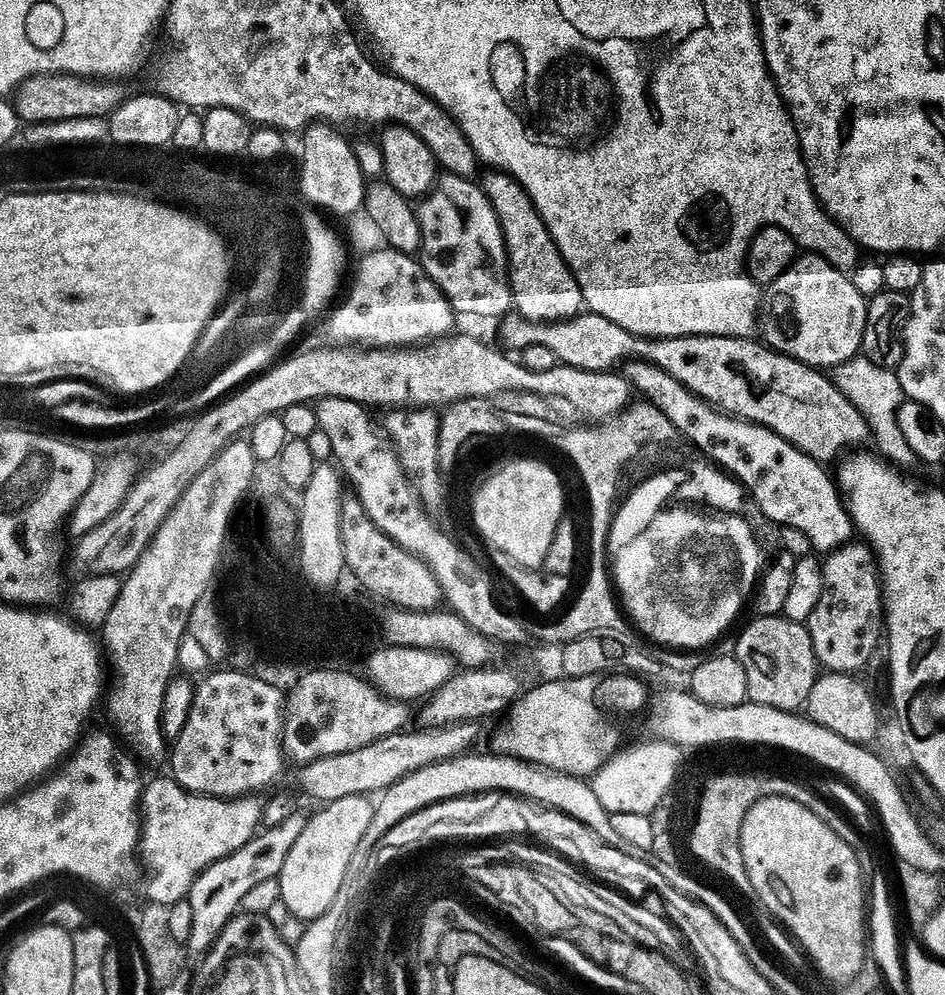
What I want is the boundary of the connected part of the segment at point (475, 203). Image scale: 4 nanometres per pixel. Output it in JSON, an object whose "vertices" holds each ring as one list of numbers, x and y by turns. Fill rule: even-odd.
{"vertices":[[441,175,436,181,435,188,419,201,418,207,415,209,417,220,420,223,421,244,418,253,418,263,424,267,424,272,436,283,442,290,442,294,450,302,450,306,461,317,477,316,480,320,496,320,507,317,513,311,512,302,512,283,508,277,508,251,502,234,502,226,498,222,498,214,494,214,494,206,490,202,490,198,486,198,483,187,479,183,467,180,461,176]]}

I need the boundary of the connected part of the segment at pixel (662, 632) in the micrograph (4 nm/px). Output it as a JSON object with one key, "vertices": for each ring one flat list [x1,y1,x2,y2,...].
{"vertices":[[668,470,657,471,655,475,633,489,627,499,619,505,619,511,616,513,611,535,608,538,607,551,610,553,610,572,614,577,614,588,622,601,623,611,630,617,633,625,636,623,650,639,657,640,655,642,657,645,667,646,673,650,704,650,707,644,715,645,731,629,728,627,739,618,740,607,744,604,744,568,759,562,760,548,756,545,756,536,752,533,751,526,744,521,743,515,706,514,708,516,703,516,703,511,694,510,698,512,691,512,693,509,688,506,660,508,663,506,664,500,673,499,677,495,678,484,677,481,672,481,671,474,673,475]]}

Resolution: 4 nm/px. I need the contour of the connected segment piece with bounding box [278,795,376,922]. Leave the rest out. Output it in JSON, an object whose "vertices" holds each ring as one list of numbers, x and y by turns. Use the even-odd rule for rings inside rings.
{"vertices":[[367,795,338,798,332,803,325,803,321,812,309,819,308,825,302,830,302,838,294,842,294,850,290,850,290,858,286,858,286,866,282,866,280,881,280,904,288,907,292,916,297,916,303,922,319,919,334,906,334,898,340,896,342,882,346,882,346,870,350,869,350,862,354,858,354,850,358,850,358,842,366,838,366,830,374,819,376,804]]}

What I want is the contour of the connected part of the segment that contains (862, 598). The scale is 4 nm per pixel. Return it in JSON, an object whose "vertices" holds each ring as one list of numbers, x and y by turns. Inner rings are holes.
{"vertices":[[849,542,842,545,841,548,834,549,832,552,827,553,823,557,822,563,824,565,824,589,822,590,822,599,818,602,818,606,814,610,814,614,810,614,810,618,807,622,808,633,810,638,814,642,814,654,816,655,819,667,827,670,828,672,843,672,845,674,860,674,860,671,871,662,876,656,876,651,881,651,882,637,886,632,886,613,884,610,884,590,882,587,882,581,878,571,878,565,876,563,876,553,872,551,871,547,867,543]]}

